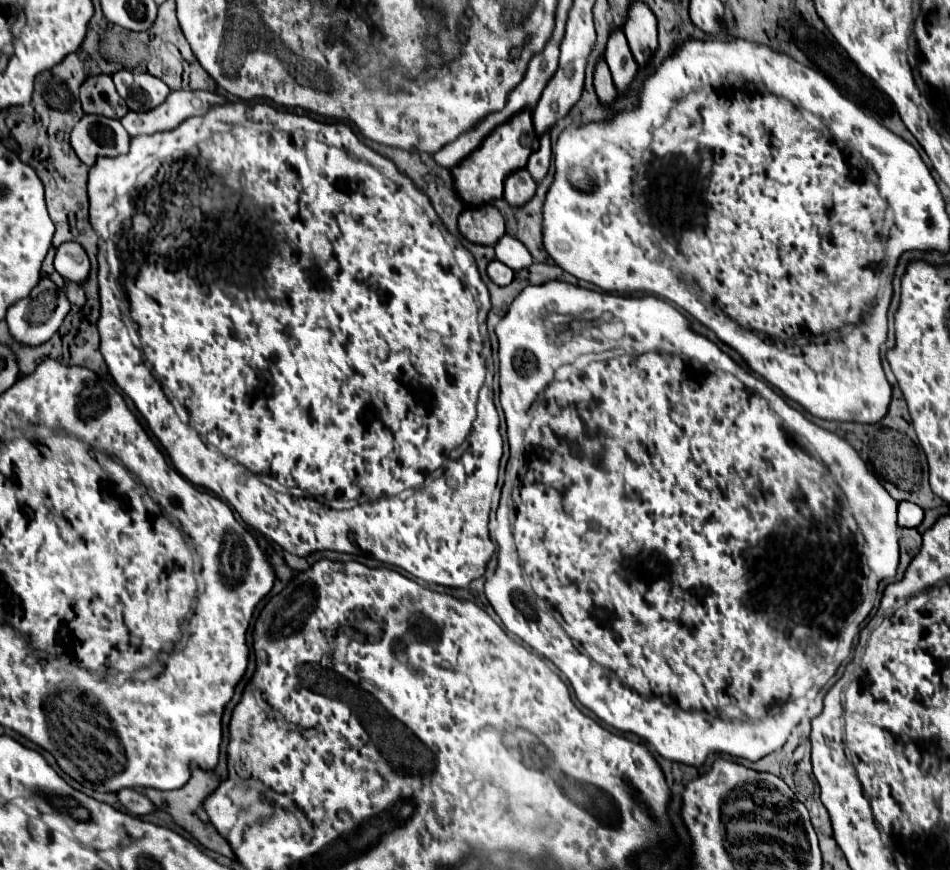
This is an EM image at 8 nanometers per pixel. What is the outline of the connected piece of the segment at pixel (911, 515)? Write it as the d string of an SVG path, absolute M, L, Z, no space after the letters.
M899 502L899 526L917 528L923 520L923 510L913 502Z

